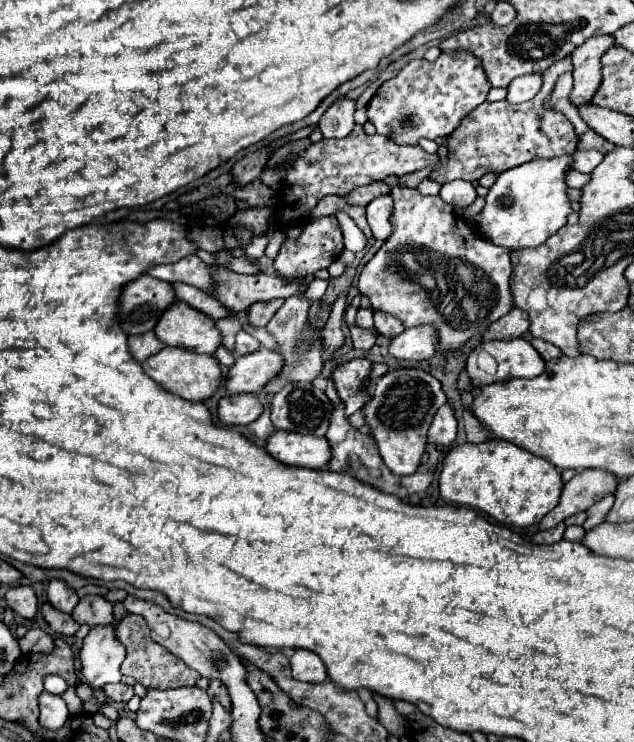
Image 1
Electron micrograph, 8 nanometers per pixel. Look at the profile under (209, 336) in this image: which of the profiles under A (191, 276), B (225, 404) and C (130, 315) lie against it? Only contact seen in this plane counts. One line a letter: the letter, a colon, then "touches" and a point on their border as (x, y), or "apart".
A: apart
B: apart
C: touches (164, 312)

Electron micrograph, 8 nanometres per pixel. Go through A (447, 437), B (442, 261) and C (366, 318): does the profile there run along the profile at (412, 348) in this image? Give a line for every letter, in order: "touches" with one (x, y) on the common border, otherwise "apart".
A: apart
B: touches (431, 327)
C: apart

